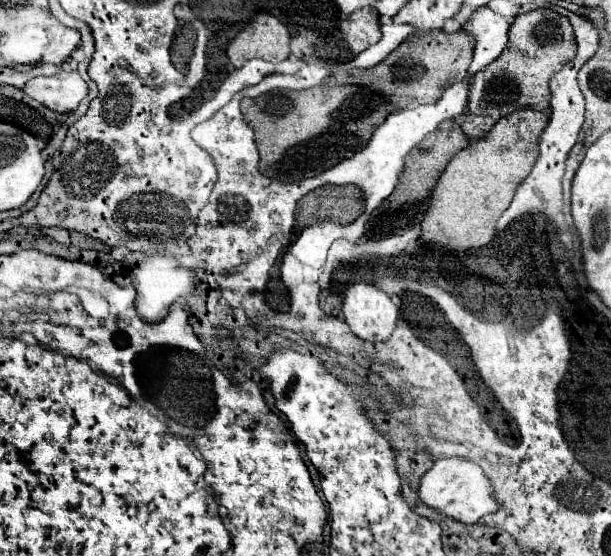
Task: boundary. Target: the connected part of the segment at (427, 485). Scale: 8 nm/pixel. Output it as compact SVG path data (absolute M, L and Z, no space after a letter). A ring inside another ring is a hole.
M445 458L437 460L419 482L419 498L425 506L441 512L463 524L475 524L479 518L497 512L499 502L493 498L493 488L483 470L469 460L463 458Z

